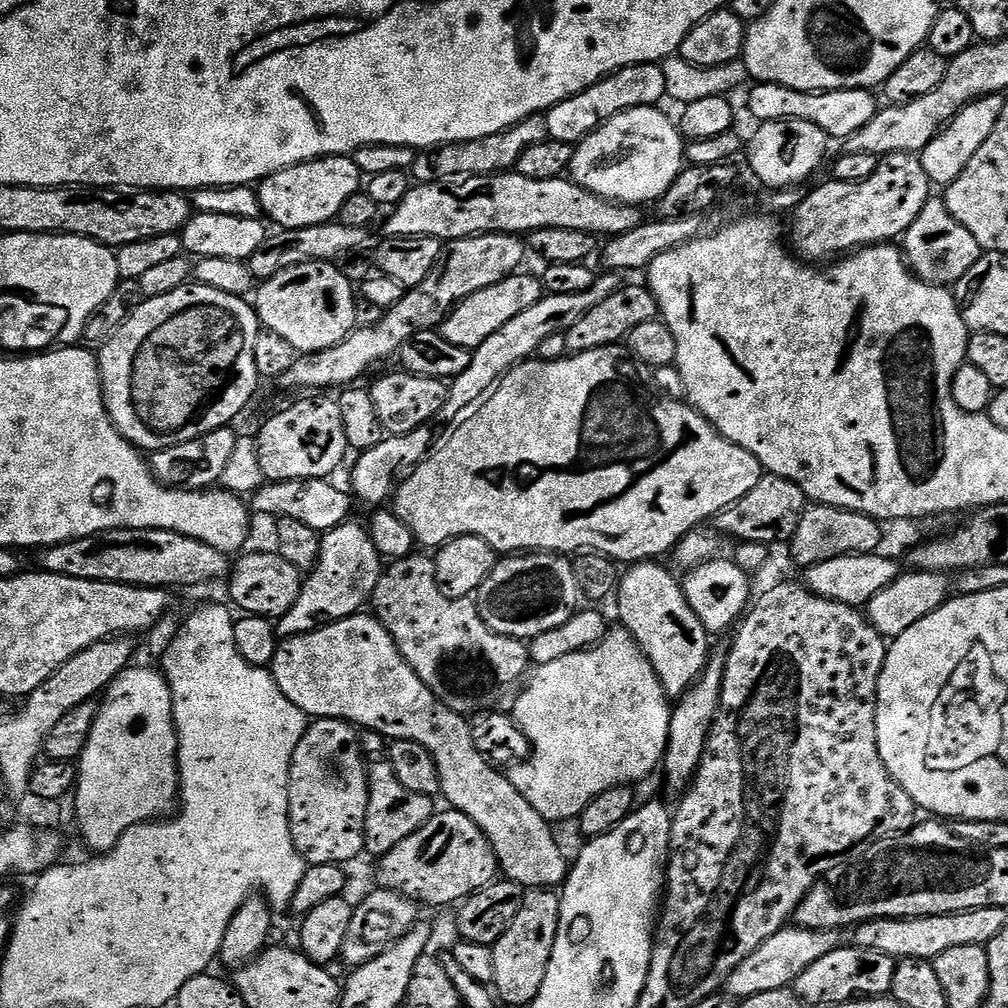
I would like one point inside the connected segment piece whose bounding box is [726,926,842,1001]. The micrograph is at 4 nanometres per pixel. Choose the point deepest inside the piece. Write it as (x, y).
(776, 964)

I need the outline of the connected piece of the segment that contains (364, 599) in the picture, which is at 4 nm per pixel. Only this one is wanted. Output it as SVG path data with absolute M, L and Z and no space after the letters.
M355 522L339 524L337 528L331 528L323 533L320 542L320 556L316 560L315 568L307 573L306 579L301 583L298 602L286 610L286 614L280 617L276 624L277 637L287 638L301 636L312 632L316 628L323 628L325 624L331 624L333 620L345 620L347 616L355 616L361 611L363 604L367 605L372 599L374 590L380 581L382 571L382 557L376 549L376 543L372 541L372 533Z

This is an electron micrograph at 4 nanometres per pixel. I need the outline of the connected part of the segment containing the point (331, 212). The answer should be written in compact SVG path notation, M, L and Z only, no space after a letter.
M351 155L322 156L318 160L290 166L259 181L260 211L280 230L327 224L339 217L346 198L361 191L361 188L362 173Z

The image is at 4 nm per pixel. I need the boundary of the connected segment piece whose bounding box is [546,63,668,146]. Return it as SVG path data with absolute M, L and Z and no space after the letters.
M659 63L631 64L625 68L619 68L617 72L611 72L594 86L548 109L546 113L548 139L575 146L591 132L598 130L606 122L610 122L610 118L631 108L651 108L659 105L661 103L659 100L663 101L667 94L666 74Z

